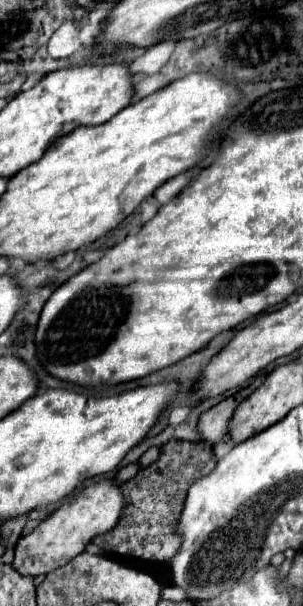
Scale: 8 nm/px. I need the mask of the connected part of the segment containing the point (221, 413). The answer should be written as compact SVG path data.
M249 388L239 390L237 394L225 398L223 402L219 402L217 406L213 406L211 410L207 410L201 420L199 420L199 434L205 442L209 444L217 444L221 440L225 440L227 436L227 424L233 416L233 410L239 406L241 400L245 400L249 394Z

